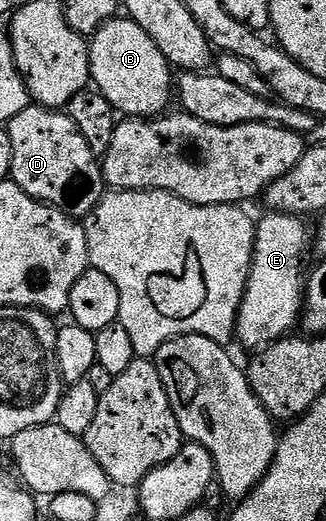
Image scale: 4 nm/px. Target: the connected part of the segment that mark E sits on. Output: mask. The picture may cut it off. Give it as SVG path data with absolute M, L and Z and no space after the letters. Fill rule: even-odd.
M265 213L264 219L256 222L256 243L252 253L252 267L248 273L248 287L244 289L244 299L240 301L240 311L236 317L235 341L241 342L251 352L259 352L291 335L302 318L306 293L306 270L304 257L310 254L310 226L303 217L294 214Z

